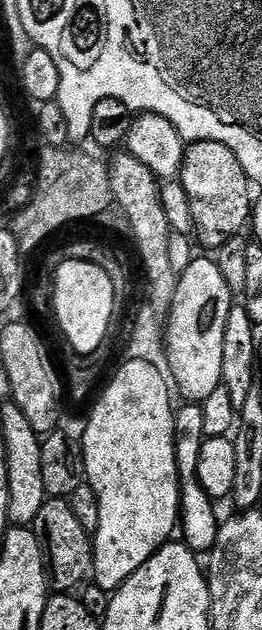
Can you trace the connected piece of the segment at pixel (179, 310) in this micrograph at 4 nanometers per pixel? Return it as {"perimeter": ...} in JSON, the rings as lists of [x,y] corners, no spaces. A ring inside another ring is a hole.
{"perimeter":[[[205,257],[191,262],[185,270],[181,269],[178,276],[178,290],[175,291],[174,305],[170,309],[167,328],[163,333],[164,351],[169,358],[168,376],[176,392],[181,392],[185,396],[184,400],[189,403],[204,402],[222,384],[224,329],[227,327],[228,315],[235,306],[233,293],[224,285],[224,281],[224,271]]]}

